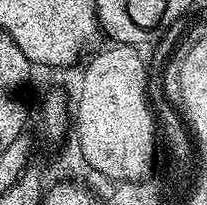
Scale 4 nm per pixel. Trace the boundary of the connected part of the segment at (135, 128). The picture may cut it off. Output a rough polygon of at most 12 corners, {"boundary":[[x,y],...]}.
{"boundary":[[134,45],[91,61],[75,137],[111,181],[154,171],[156,118]]}

